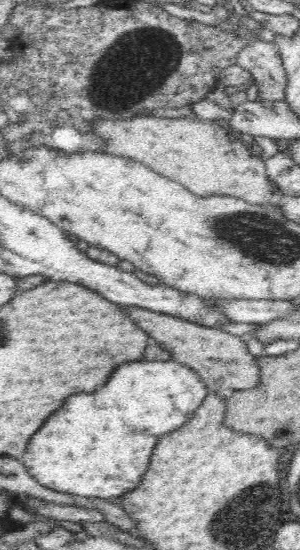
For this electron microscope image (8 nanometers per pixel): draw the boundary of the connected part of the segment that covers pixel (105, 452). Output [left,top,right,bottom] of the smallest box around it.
[20,361,207,501]

